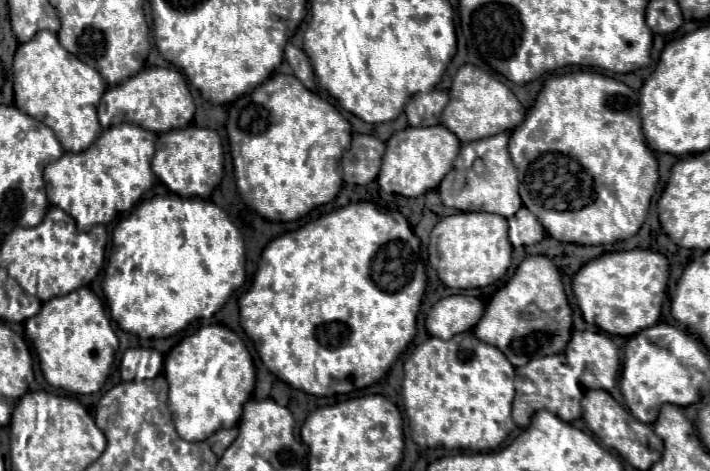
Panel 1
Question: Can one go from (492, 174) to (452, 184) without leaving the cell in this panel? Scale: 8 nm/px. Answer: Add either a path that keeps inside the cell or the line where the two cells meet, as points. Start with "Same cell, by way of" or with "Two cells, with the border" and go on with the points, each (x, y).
Same cell, by way of (470, 174), (460, 177)

